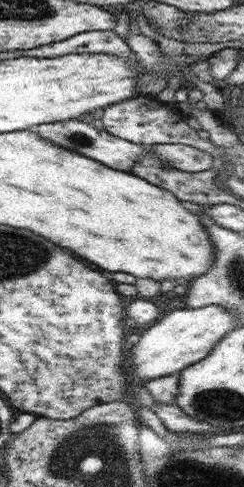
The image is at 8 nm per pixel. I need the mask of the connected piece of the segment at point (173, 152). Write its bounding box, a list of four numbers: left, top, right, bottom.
[155,144,213,171]

